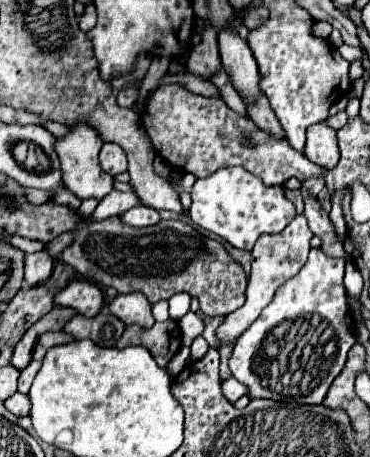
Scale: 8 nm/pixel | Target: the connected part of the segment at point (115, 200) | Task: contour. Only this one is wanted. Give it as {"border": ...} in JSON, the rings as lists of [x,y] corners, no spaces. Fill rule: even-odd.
{"border":[[[111,191],[111,195],[107,195],[95,209],[95,213],[91,215],[91,219],[105,219],[111,215],[123,215],[127,209],[131,209],[133,205],[137,205],[139,199],[137,195],[133,195],[131,191],[127,193],[119,193],[119,191]]]}

